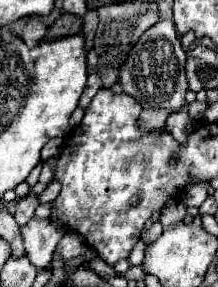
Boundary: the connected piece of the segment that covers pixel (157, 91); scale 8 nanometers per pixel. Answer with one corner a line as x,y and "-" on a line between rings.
165,19
153,25
143,33
143,37
135,43
125,63
119,69
119,83
125,95
135,97
139,105
145,109
167,109
167,113
175,113
185,105
187,79
185,79
185,51
181,47
179,35
175,33
173,21

